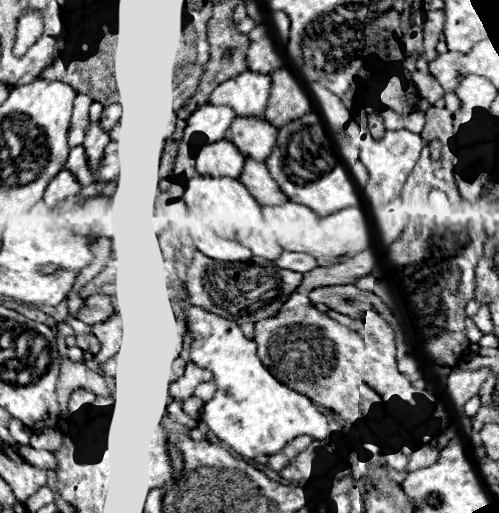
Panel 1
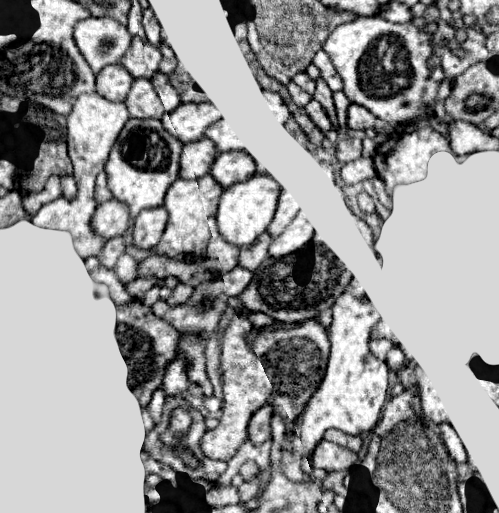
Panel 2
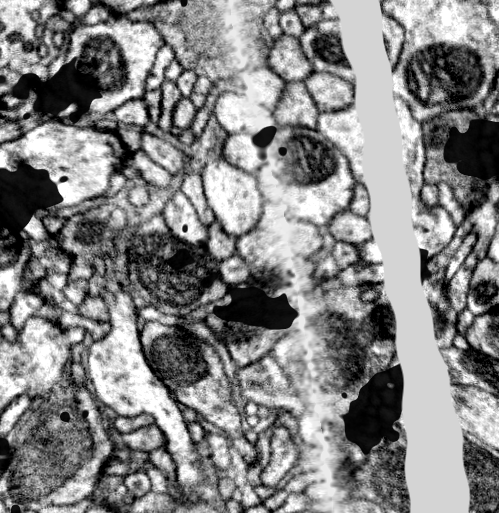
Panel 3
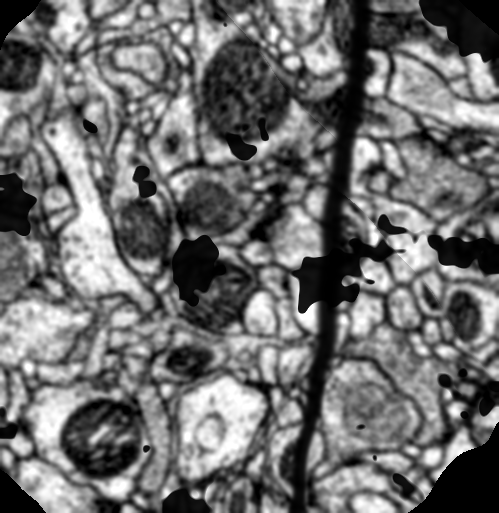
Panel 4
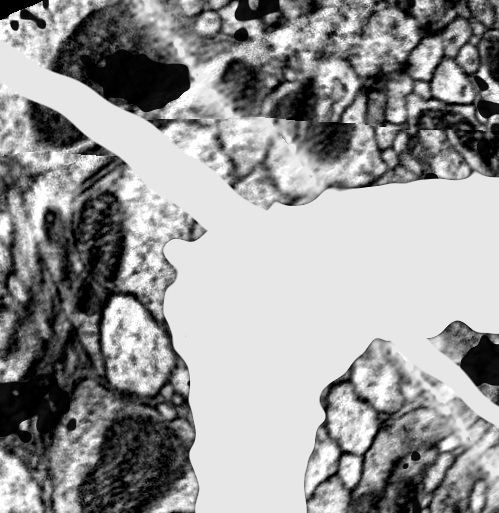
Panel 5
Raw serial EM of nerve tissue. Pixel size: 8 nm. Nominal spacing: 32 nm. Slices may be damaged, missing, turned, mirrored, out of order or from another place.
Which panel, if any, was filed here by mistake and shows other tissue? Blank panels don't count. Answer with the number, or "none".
5

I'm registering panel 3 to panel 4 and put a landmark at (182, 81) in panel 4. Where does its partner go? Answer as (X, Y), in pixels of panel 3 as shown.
(292, 413)

